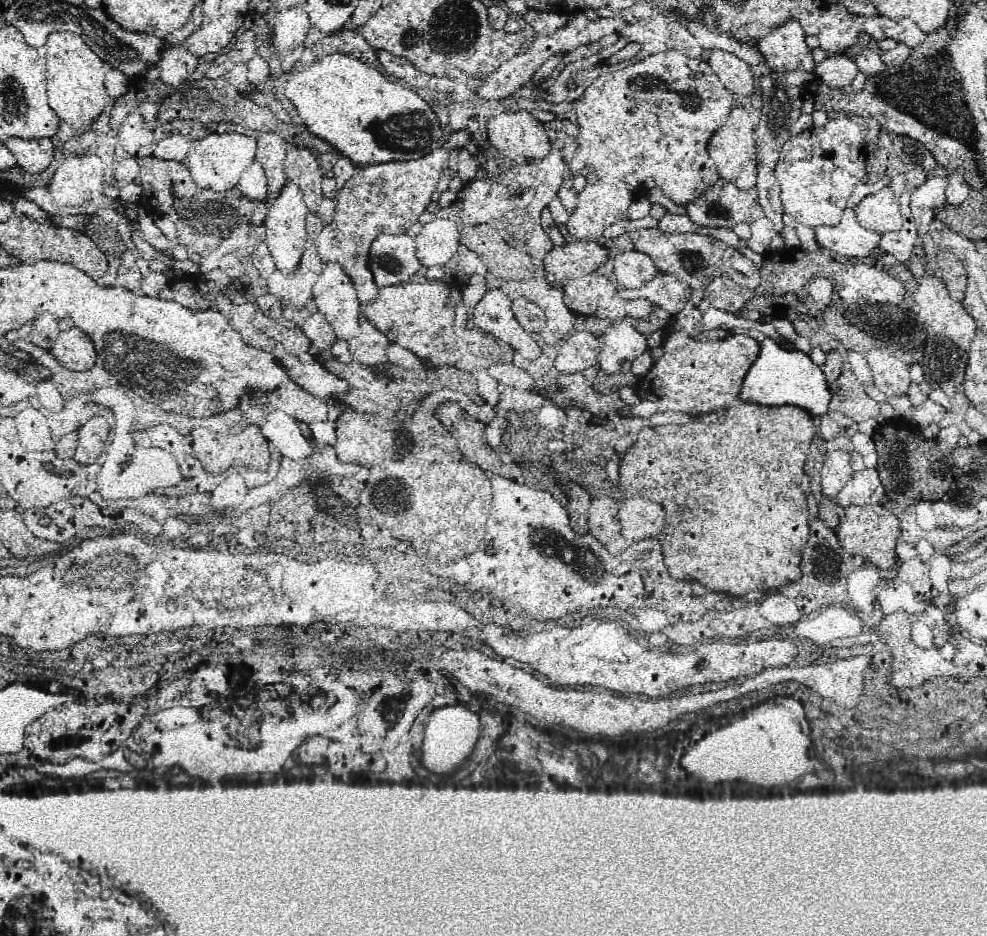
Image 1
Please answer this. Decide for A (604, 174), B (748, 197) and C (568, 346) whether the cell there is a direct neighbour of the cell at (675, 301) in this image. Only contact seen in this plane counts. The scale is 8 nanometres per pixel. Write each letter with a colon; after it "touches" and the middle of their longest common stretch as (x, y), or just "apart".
A: apart
B: apart
C: apart

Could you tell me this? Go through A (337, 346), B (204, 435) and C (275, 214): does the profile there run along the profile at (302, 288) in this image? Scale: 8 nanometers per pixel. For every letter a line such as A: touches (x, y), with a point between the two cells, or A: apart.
A: apart
B: apart
C: touches (297, 262)

